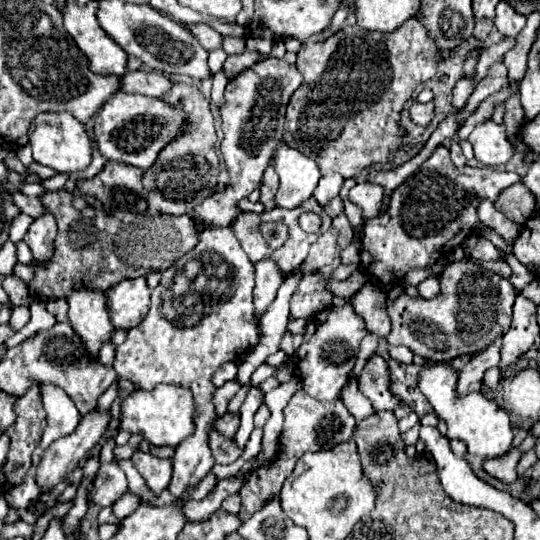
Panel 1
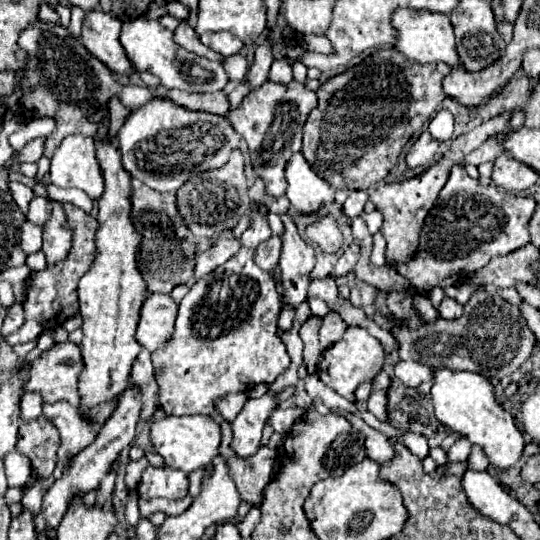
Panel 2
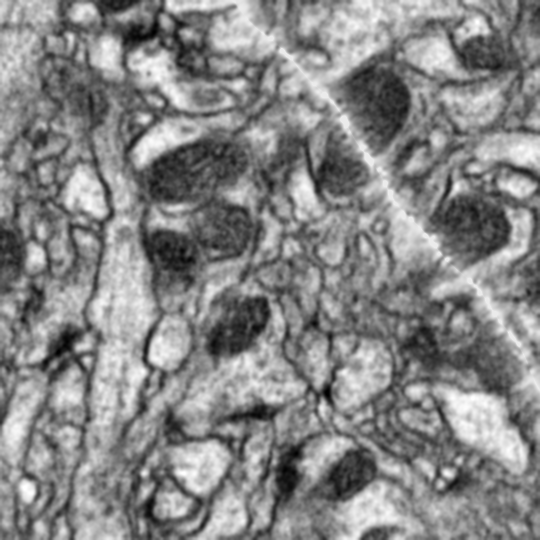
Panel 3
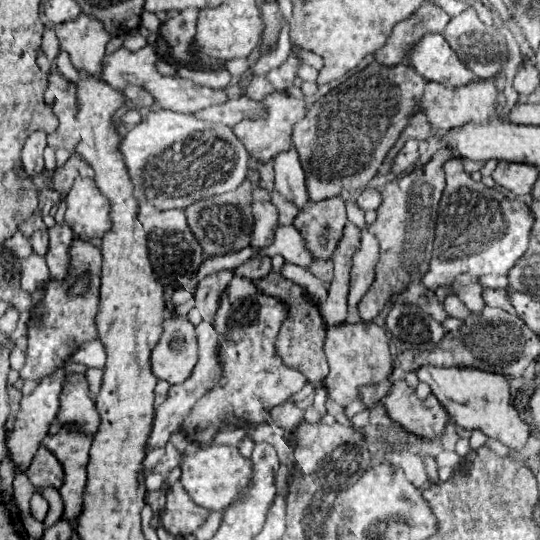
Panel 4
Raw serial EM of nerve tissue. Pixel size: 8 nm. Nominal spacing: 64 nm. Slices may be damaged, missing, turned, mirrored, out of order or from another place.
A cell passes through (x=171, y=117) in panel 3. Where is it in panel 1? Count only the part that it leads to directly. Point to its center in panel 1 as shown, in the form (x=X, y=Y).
(x=130, y=128)

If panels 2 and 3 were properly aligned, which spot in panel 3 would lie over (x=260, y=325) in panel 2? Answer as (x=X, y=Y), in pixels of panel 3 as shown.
(x=268, y=347)

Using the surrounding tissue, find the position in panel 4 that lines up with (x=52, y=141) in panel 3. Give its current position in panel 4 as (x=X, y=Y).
(x=50, y=156)

